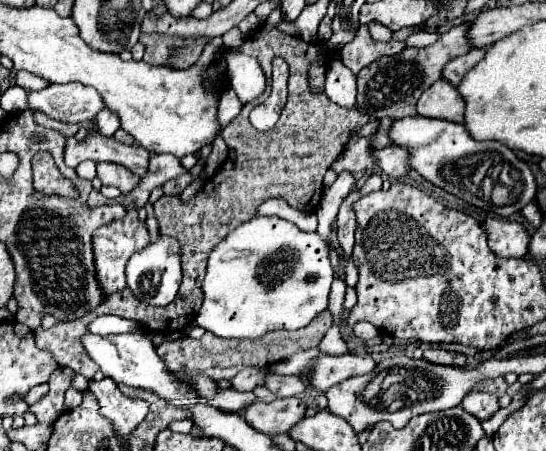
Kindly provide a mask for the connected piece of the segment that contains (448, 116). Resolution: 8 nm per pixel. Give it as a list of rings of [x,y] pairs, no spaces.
[[[442,80],[442,82],[434,82],[434,86],[430,86],[430,90],[426,90],[420,96],[416,110],[420,116],[426,118],[442,118],[460,124],[464,122],[466,102],[458,94],[456,86],[452,86],[448,80]]]

